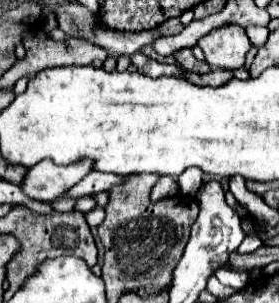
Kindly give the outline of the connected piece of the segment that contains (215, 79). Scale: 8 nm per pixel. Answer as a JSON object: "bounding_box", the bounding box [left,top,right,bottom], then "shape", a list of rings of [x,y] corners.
{"bounding_box":[187,69,233,87],"shape":[[[215,69],[211,73],[205,73],[205,75],[197,75],[197,73],[187,73],[187,79],[195,85],[211,85],[211,87],[219,87],[227,81],[233,79],[233,73],[229,71],[221,71],[221,69]]]}

